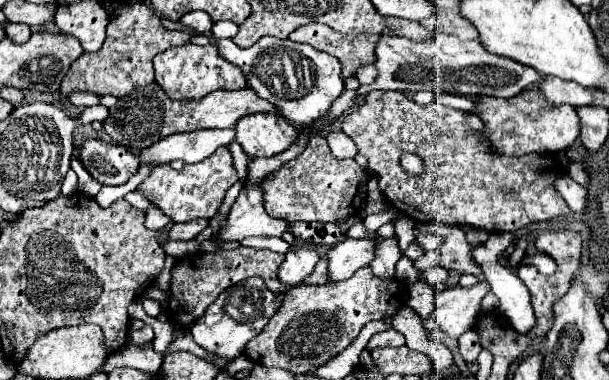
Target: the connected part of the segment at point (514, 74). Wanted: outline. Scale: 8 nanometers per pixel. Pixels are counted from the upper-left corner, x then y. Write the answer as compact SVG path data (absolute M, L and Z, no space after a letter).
M435 32L427 42L409 42L409 38L383 36L375 48L375 66L379 70L377 80L369 86L361 86L357 90L359 96L369 90L399 90L407 94L423 92L423 90L443 90L461 96L497 96L497 98L513 98L521 94L525 88L531 88L539 82L539 72L529 66L519 66L519 62L511 62L511 58L499 58L489 50L483 50L479 42L463 42L457 36Z

